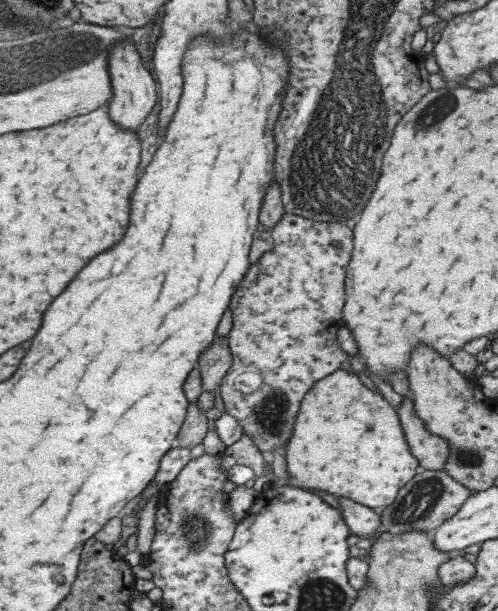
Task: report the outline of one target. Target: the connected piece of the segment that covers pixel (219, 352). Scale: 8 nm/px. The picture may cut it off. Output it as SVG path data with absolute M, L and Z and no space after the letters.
M228 337L213 340L206 353L198 361L201 384L204 391L216 391L221 387L223 377L232 365L232 354Z

